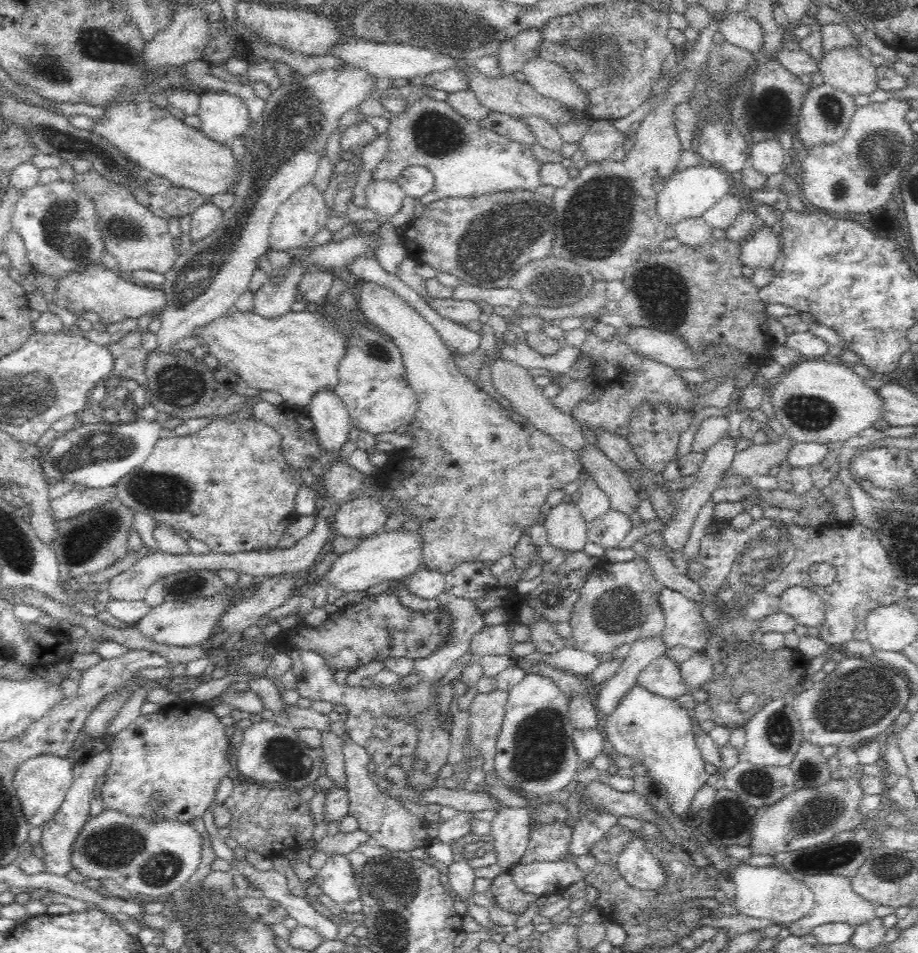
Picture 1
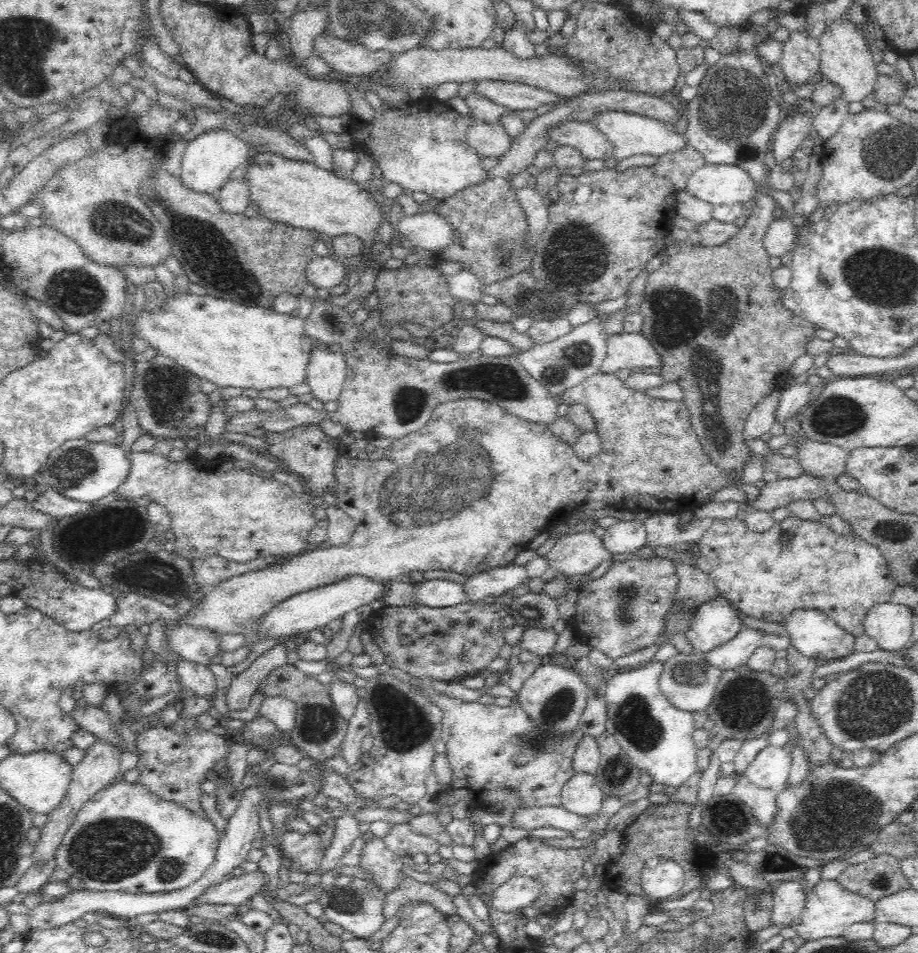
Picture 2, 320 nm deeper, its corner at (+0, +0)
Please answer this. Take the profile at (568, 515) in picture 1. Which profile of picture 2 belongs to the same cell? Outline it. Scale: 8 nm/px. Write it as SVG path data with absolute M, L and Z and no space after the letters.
M583 531L562 535L545 557L552 569L578 578L596 570L602 562L610 560L612 554L603 545L603 539Z

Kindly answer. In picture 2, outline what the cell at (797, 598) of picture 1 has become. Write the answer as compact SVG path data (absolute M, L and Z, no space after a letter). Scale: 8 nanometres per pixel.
M796 609L784 619L784 628L791 646L801 652L803 656L814 660L829 662L830 660L845 658L855 652L856 636L840 628L835 621L818 609Z

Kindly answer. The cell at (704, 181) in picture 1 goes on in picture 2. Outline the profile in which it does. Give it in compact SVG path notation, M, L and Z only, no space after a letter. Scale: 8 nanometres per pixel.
M707 164L688 180L686 191L712 204L749 206L758 188L750 174L735 164Z

